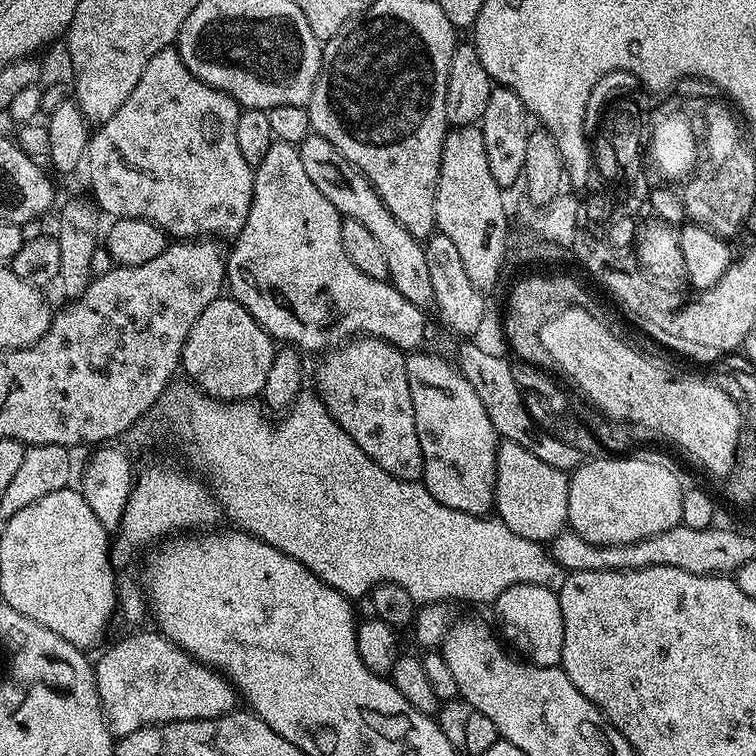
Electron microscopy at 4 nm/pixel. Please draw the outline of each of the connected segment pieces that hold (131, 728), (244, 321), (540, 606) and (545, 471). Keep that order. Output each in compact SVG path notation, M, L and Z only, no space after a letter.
M140 630L129 631L129 636L110 645L94 660L96 689L113 737L129 736L154 724L212 720L237 707L238 693L232 681L195 660L160 631L136 631Z
M224 294L210 302L210 306L198 314L198 322L190 326L180 367L183 375L188 375L191 383L207 396L213 396L215 400L248 402L263 393L276 349L272 337L252 317L250 310L231 295Z
M516 583L499 595L494 601L495 608L500 622L499 631L502 636L504 634L503 639L507 643L512 642L511 647L515 651L520 650L519 653L533 664L551 668L560 664L564 641L564 619L557 593L530 583Z
M501 439L496 446L495 515L514 534L522 534L535 544L547 545L558 533L568 528L569 473L563 468L549 466L542 458L530 454L526 446Z

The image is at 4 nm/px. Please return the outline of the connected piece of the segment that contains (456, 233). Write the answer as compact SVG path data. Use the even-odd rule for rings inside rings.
M479 127L452 128L444 138L442 146L442 162L436 183L436 215L435 231L439 235L450 238L454 246L458 246L458 254L462 257L462 266L466 266L466 274L470 282L481 290L492 288L500 280L500 271L504 268L504 251L509 251L508 212L504 209L505 193L494 182L494 174L490 174L490 162L486 162L486 142L482 142Z

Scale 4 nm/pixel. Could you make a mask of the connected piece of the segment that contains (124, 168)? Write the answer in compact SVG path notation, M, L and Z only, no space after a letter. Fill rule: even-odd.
M175 47L164 48L150 62L146 62L146 70L142 70L142 78L138 78L138 86L130 93L130 98L122 102L122 107L115 112L114 118L107 120L105 124L99 125L91 133L86 153L86 168L88 164L88 180L92 183L91 199L98 205L101 213L109 217L119 218L129 216L130 218L142 218L149 220L168 233L169 237L176 240L194 240L197 238L235 238L239 236L242 226L246 226L246 218L250 214L250 202L254 194L254 168L242 158L242 150L238 147L238 118L241 107L233 96L228 96L222 90L212 88L206 82L194 78L190 70L182 62L179 51Z

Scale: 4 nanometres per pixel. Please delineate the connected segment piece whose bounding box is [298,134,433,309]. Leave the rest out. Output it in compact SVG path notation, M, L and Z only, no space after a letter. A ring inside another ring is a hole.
M309 134L298 147L302 167L306 169L306 174L310 174L310 182L314 182L314 186L318 186L318 190L322 190L322 194L326 194L326 198L330 198L332 205L340 211L341 217L354 222L362 222L362 226L366 226L366 230L370 230L370 234L374 234L374 239L378 241L386 257L388 280L398 290L398 294L402 294L402 298L410 298L410 302L414 302L414 306L427 309L433 303L433 298L430 266L426 262L424 244L417 237L412 236L410 230L406 230L406 226L402 226L402 222L398 222L398 218L394 218L394 214L390 214L390 210L382 202L382 198L376 193L374 186L365 178L364 174L356 169L335 146L326 142L326 138Z

